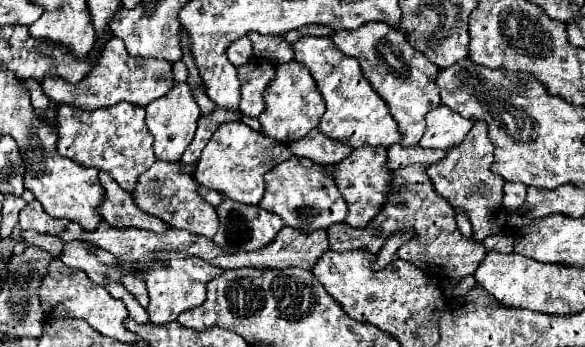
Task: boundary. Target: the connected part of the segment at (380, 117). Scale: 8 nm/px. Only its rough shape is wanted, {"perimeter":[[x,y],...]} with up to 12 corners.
{"perimeter":[[327,36],[293,44],[327,104],[321,134],[359,146],[401,140],[357,60]]}

